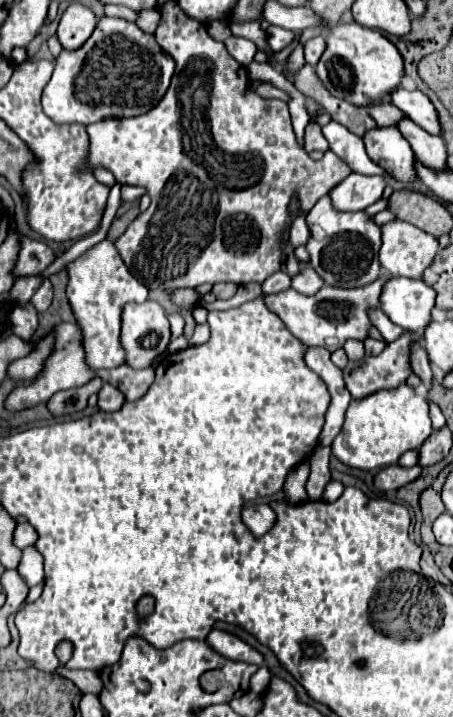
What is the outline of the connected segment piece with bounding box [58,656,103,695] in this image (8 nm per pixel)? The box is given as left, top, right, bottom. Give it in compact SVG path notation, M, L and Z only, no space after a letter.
M58 656L60 660L58 674L62 674L65 678L72 680L83 694L93 693L99 695L103 688L99 673L90 670L68 670L64 667L64 657Z

